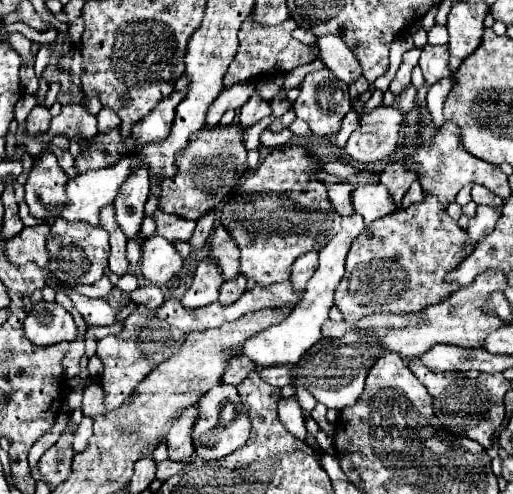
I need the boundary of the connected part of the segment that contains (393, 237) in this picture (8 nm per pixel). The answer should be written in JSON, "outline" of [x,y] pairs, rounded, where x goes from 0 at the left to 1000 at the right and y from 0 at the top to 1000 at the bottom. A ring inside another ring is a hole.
{"outline":[[[830,397],[827,409],[733,445],[706,466],[674,518],[674,551],[655,583],[651,615],[671,648],[752,632],[819,632],[893,587],[865,559],[908,522],[904,490],[908,466],[862,429],[850,397]]]}

